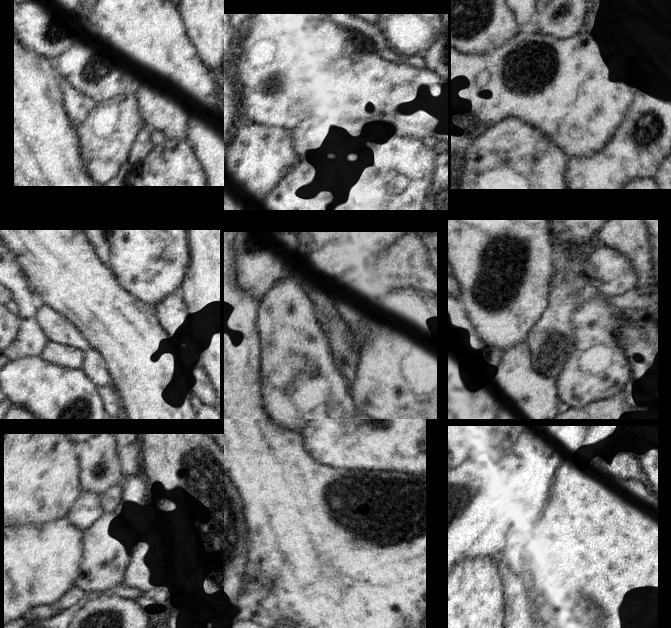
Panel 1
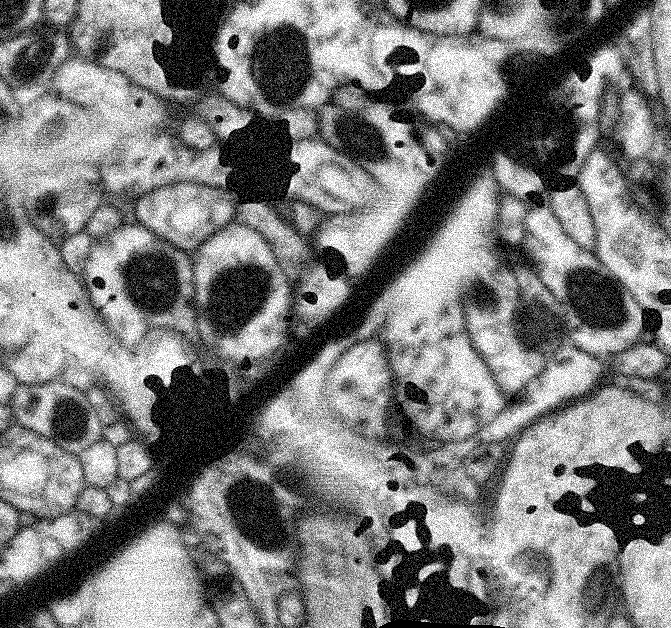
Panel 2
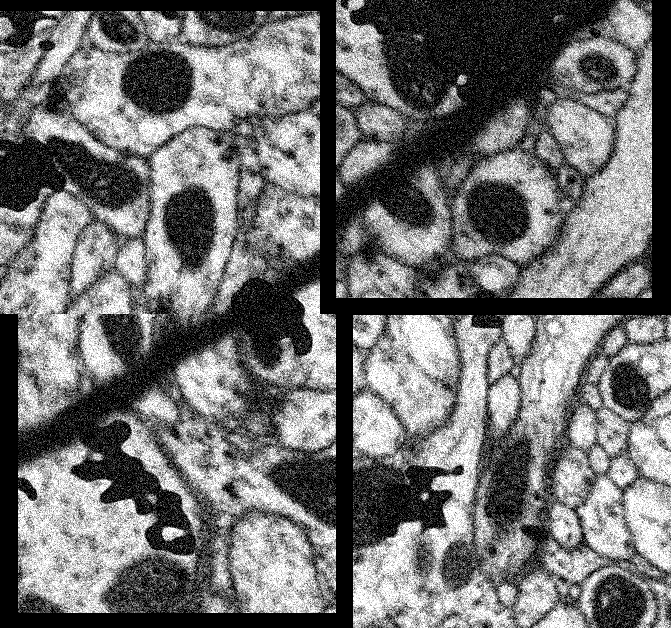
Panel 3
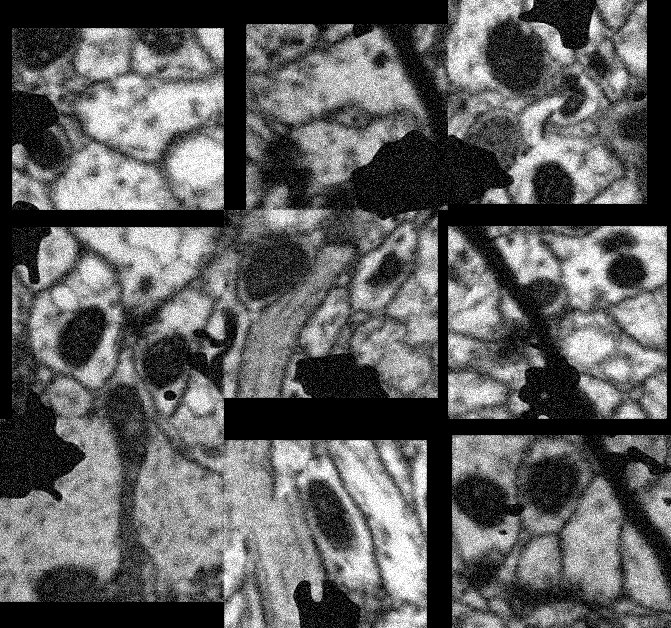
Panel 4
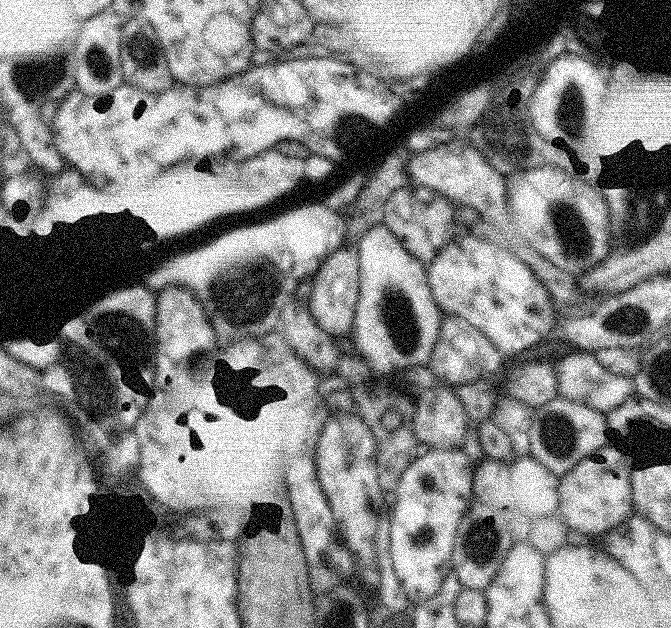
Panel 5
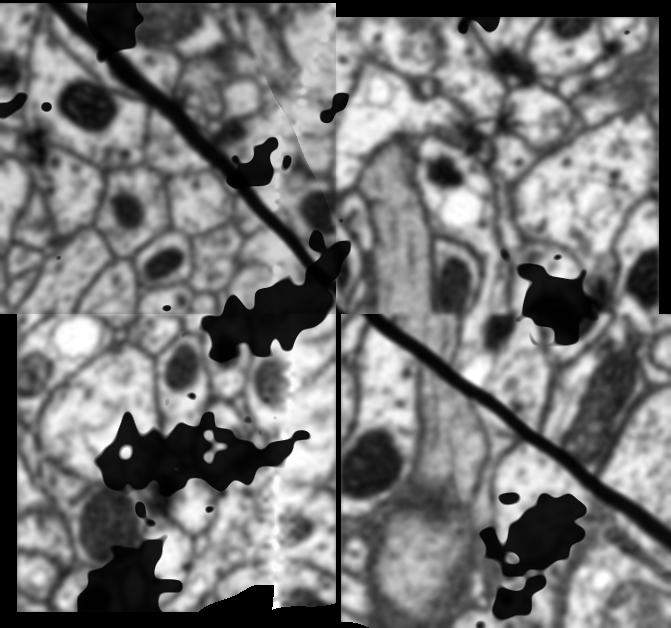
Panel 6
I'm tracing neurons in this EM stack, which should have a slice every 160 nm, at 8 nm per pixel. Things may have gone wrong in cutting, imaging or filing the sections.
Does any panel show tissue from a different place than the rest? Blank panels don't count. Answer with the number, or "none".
none

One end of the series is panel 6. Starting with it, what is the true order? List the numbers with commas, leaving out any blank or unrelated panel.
6, 4, 5, 2, 3, 1

